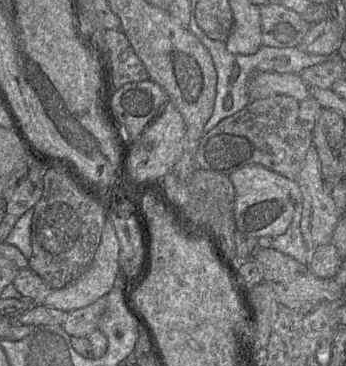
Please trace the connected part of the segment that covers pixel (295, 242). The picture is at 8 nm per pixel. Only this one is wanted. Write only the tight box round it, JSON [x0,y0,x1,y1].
[271,197,311,264]

